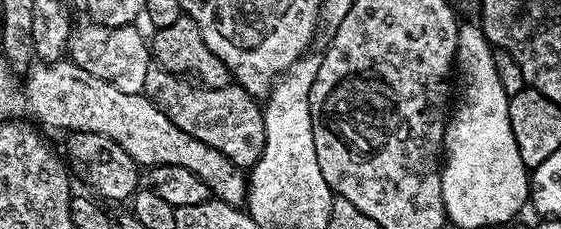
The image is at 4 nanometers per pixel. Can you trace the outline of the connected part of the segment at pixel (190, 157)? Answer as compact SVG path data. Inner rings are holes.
M69 59L35 64L25 77L29 116L39 126L47 130L99 133L120 143L120 147L124 147L124 151L128 151L139 166L176 163L176 167L188 167L192 175L200 175L200 179L208 183L211 194L225 205L241 206L245 202L247 174L220 155L216 147L208 147L208 143L192 139L188 131L180 131L180 127L176 127L176 123L172 123L172 119L168 119L168 115L164 115L164 111L160 111L160 107L156 107L156 103L149 101L142 93L120 91L120 87L112 87L112 83L92 75L87 69L81 69Z

